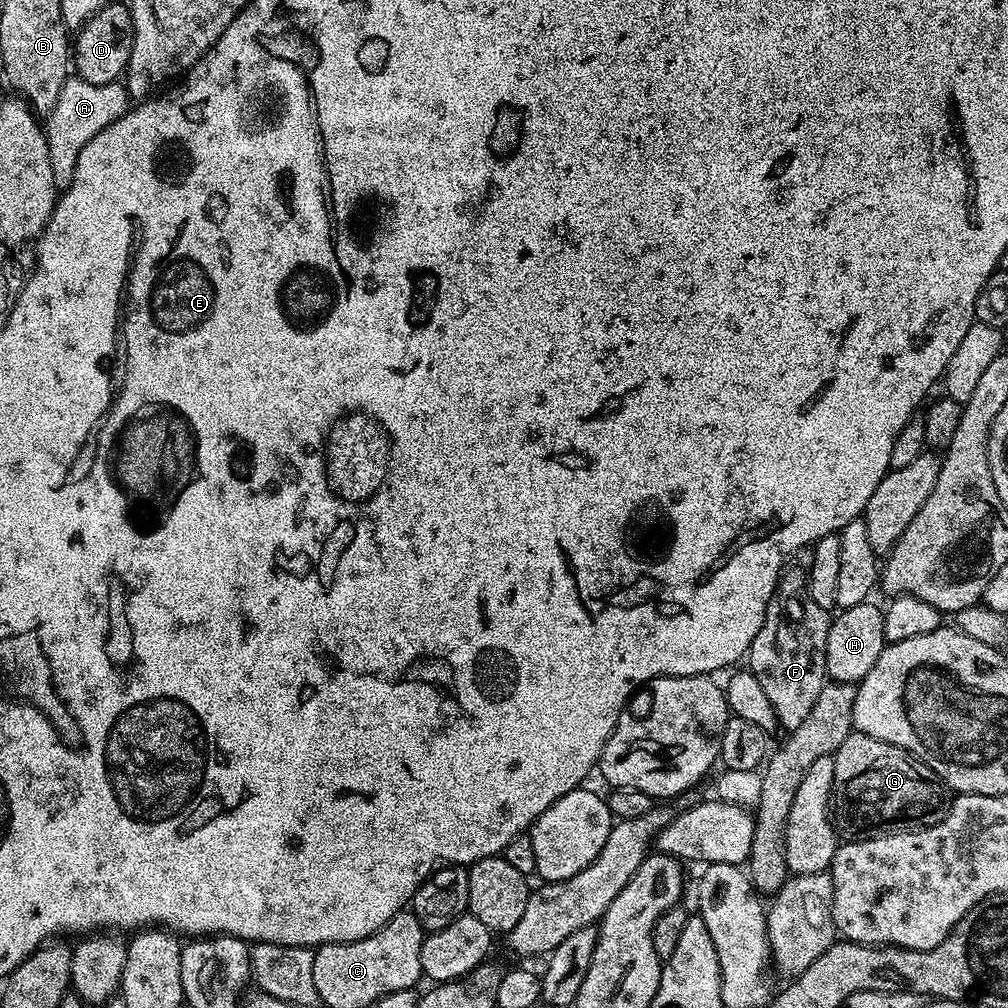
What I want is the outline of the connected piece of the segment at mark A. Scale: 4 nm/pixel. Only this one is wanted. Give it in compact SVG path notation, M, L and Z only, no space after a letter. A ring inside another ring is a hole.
M69 75L62 86L62 94L58 94L58 102L54 102L54 110L47 113L44 128L44 137L50 150L50 170L54 170L57 189L63 190L72 183L74 166L78 166L78 154L82 154L82 146L86 146L94 134L110 126L110 122L122 118L129 107L130 97L123 83L95 84L86 82L78 75Z

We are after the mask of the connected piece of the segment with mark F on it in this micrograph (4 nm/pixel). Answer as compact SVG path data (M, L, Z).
M811 547L799 548L797 552L788 556L780 571L772 600L768 604L762 630L758 630L746 657L747 667L754 674L754 678L758 678L766 698L770 698L770 706L774 706L777 725L784 730L796 728L806 718L806 714L810 714L814 702L818 702L818 694L822 694L822 686L828 680L826 638L830 616L822 610L822 606L818 606L818 602L814 602L814 598L810 598L808 593L810 562L814 562Z

